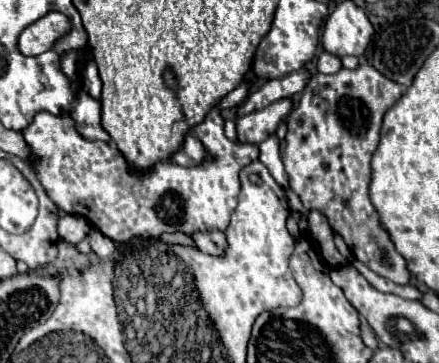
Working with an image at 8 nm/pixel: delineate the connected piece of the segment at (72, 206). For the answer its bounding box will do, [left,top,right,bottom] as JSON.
[21,82,259,243]

